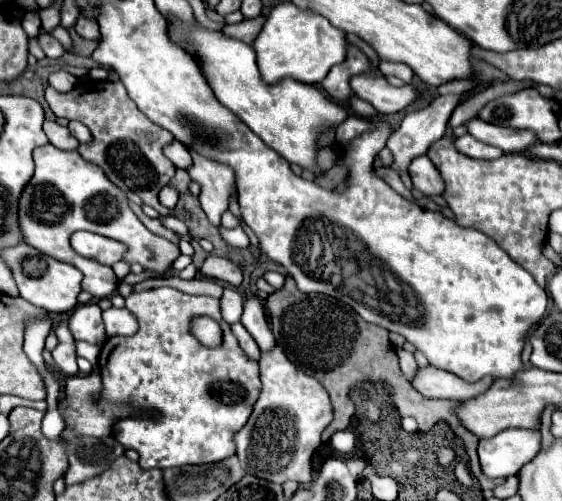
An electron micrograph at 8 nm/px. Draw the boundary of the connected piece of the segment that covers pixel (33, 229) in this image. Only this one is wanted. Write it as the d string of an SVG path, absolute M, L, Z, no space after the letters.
M52 143L34 149L33 160L34 175L24 187L18 205L18 217L20 217L18 223L20 223L22 241L32 245L44 255L50 255L58 261L70 263L76 269L80 269L84 273L82 291L88 291L98 299L110 297L118 287L118 279L114 273L104 273L104 265L112 266L122 257L126 263L140 263L144 269L154 269L154 271L164 271L176 261L180 249L174 243L150 233L142 225L142 221L130 209L126 193L120 187L116 187L106 177L106 173L100 171L98 165L84 161L78 151L62 151Z

